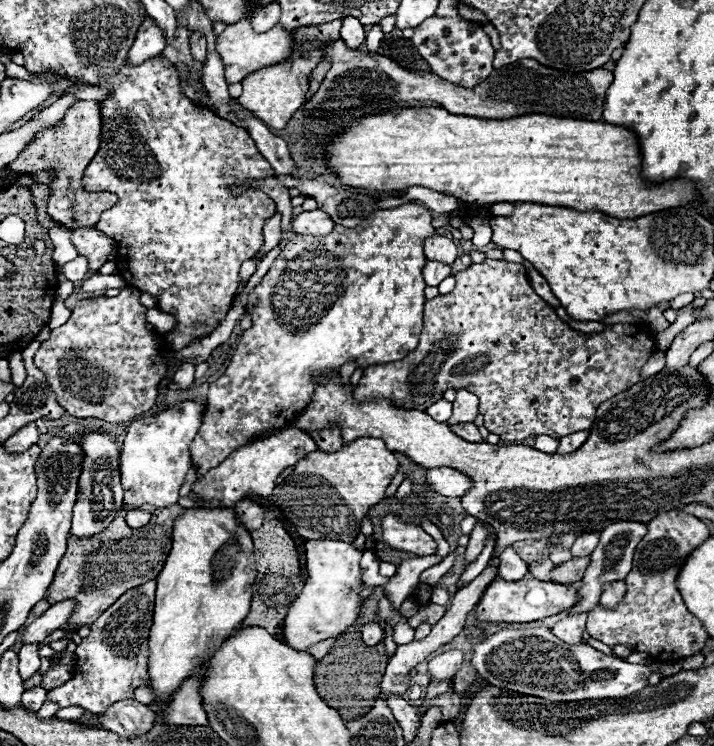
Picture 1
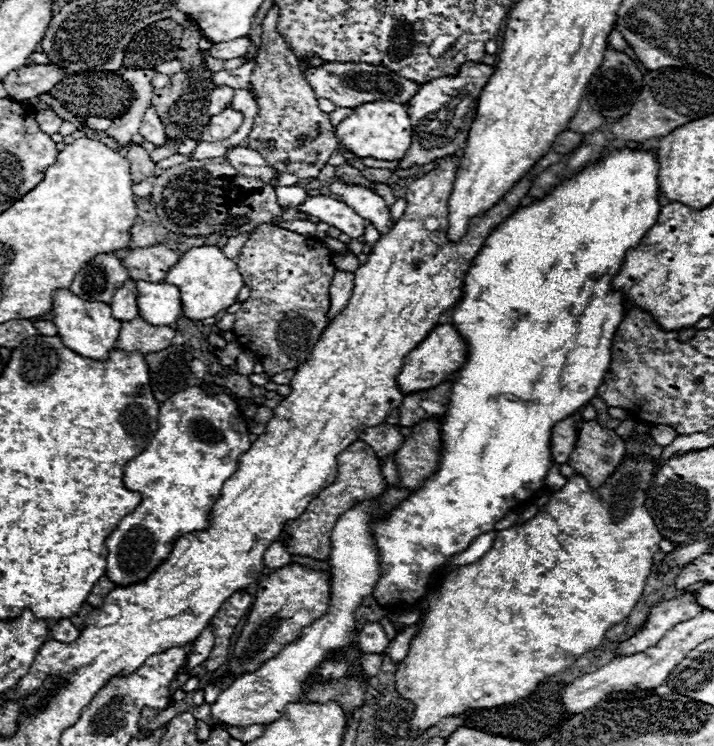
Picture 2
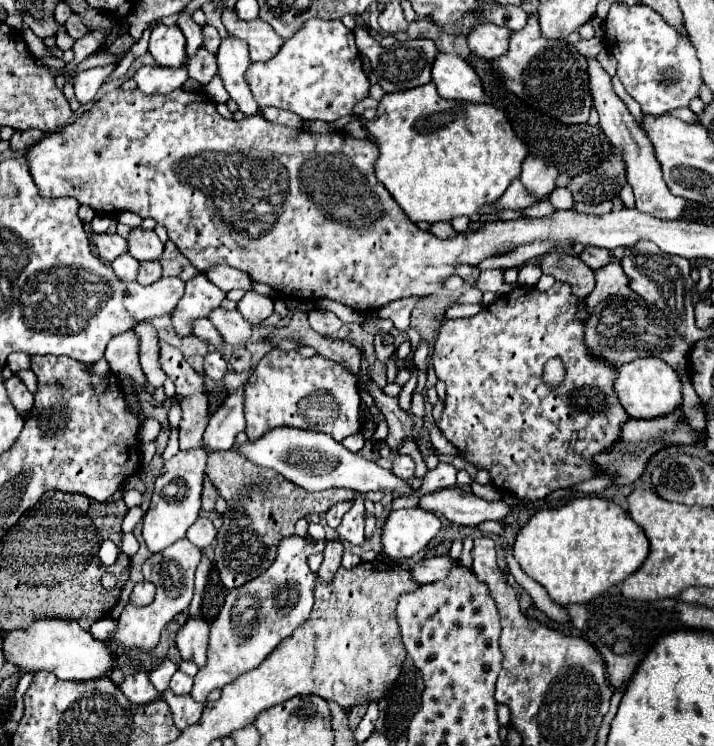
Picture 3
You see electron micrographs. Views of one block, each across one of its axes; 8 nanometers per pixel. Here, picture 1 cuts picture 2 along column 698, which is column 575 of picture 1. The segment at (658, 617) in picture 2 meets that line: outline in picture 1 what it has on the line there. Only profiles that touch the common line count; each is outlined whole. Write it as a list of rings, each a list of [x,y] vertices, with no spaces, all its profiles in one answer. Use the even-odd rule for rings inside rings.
[[[614,522],[614,524],[606,526],[606,530],[602,530],[600,534],[602,534],[600,542],[598,542],[596,550],[590,554],[592,562],[590,562],[586,574],[584,574],[584,586],[578,590],[580,602],[570,610],[572,614],[590,612],[598,604],[604,584],[610,584],[614,580],[624,580],[626,578],[626,574],[632,568],[632,554],[636,550],[638,542],[646,536],[646,524],[640,524],[640,522]]]

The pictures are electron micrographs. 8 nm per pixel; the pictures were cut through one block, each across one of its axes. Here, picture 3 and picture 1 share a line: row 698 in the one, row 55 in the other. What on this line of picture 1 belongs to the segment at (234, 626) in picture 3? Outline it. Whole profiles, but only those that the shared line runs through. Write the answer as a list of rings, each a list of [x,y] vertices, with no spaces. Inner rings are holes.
[[[192,32],[190,36],[190,48],[192,48],[192,54],[198,62],[204,62],[206,60],[206,38],[202,32]]]

